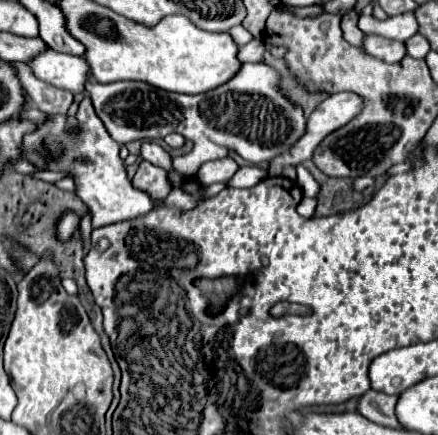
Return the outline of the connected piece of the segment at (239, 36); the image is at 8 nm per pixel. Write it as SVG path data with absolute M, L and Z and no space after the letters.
M237 25L235 29L231 29L231 31L229 31L229 35L233 37L233 41L235 41L235 43L237 43L239 47L243 47L243 45L247 45L247 43L249 43L249 41L253 39L253 37L251 37L251 35L247 33L247 29L243 29L241 25Z

